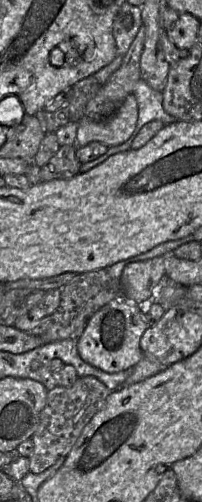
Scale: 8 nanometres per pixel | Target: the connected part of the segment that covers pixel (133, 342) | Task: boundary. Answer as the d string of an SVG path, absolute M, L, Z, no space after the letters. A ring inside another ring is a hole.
M125 297L115 298L88 320L77 343L79 356L86 363L107 373L117 373L134 367L143 357L140 338L149 327L143 304L130 302Z

